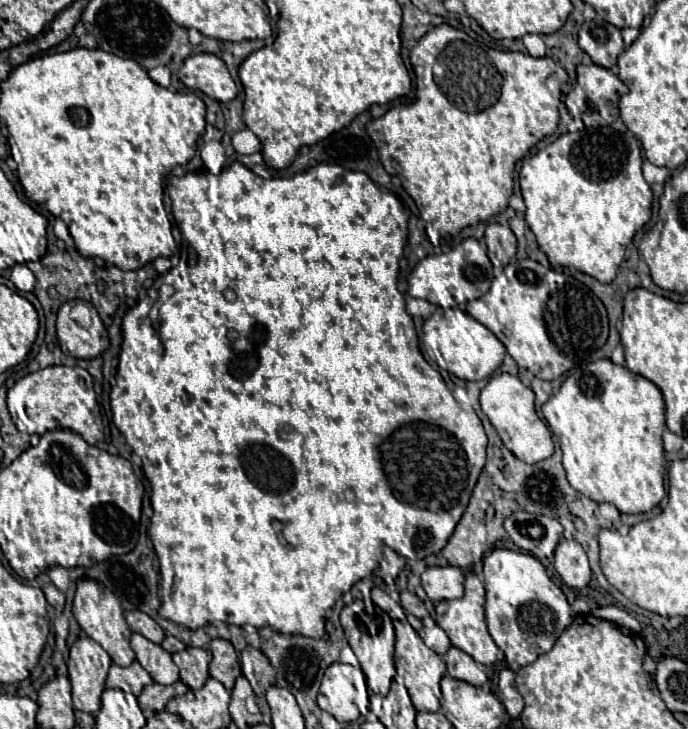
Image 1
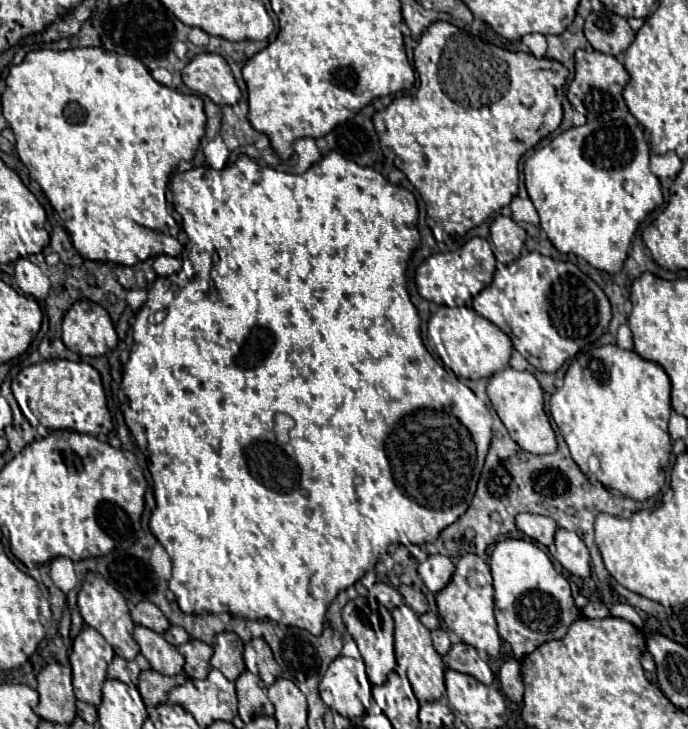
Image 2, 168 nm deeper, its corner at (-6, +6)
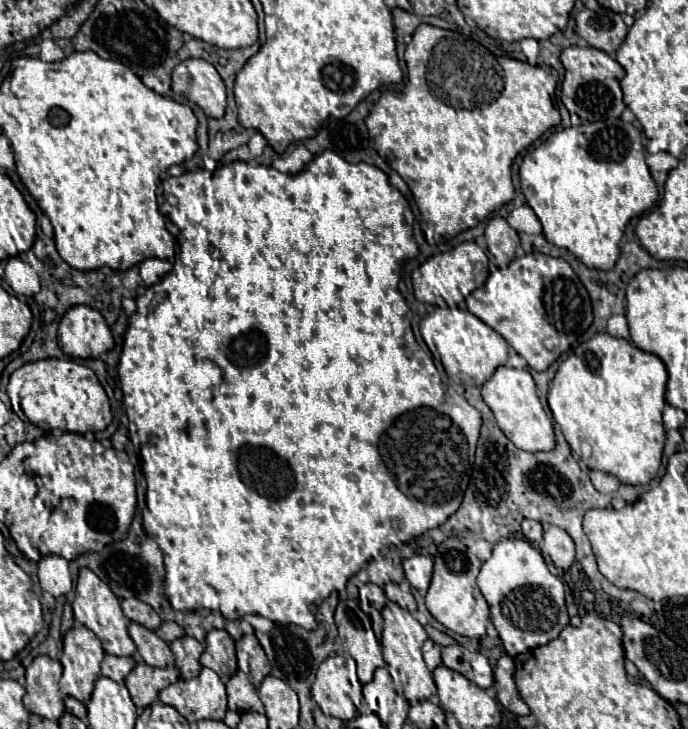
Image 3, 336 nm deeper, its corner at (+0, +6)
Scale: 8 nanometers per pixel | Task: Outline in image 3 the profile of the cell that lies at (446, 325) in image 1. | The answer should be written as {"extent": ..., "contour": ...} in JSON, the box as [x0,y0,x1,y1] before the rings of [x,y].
{"extent":[420,307,508,386],"contour":[[[437,307],[423,319],[420,332],[431,353],[444,364],[446,374],[462,386],[482,386],[508,360],[508,342],[468,310]]]}

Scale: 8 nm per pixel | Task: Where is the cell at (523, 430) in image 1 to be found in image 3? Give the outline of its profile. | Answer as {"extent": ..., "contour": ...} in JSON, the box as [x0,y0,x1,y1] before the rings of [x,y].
{"extent":[482,366,554,452],"contour":[[[500,366],[494,372],[494,376],[482,386],[482,398],[488,404],[488,408],[494,412],[500,430],[506,434],[508,440],[514,442],[516,448],[526,452],[554,450],[554,428],[540,404],[534,378],[530,376],[528,370]]]}

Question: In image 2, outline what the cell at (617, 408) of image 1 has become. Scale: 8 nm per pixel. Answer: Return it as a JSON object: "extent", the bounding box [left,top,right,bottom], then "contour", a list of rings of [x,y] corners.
{"extent":[550,344,672,502],"contour":[[[616,344],[580,352],[564,376],[564,386],[558,388],[550,398],[550,414],[578,468],[590,476],[588,460],[594,454],[600,462],[600,472],[592,474],[592,478],[604,488],[618,490],[626,498],[638,502],[656,496],[666,482],[664,468],[668,466],[672,452],[672,440],[668,434],[671,412],[671,382],[668,374],[658,364],[640,358],[636,352],[620,350]]]}

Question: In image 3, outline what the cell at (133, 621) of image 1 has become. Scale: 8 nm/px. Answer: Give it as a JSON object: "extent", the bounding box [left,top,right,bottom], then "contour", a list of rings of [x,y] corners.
{"extent":[122,598,162,630],"contour":[[[128,598],[128,600],[122,600],[122,610],[124,614],[132,620],[132,622],[138,622],[142,626],[146,626],[148,630],[156,630],[162,620],[160,616],[154,612],[152,606],[148,606],[146,602],[138,600],[138,598]]]}

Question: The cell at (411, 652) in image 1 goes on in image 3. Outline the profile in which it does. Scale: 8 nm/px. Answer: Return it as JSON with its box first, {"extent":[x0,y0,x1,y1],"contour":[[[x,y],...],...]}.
{"extent":[382,602,436,702],"contour":[[[386,602],[384,610],[382,610],[382,618],[384,618],[384,630],[382,630],[384,660],[388,664],[390,662],[398,662],[400,680],[402,680],[402,686],[404,686],[406,700],[408,702],[428,700],[430,696],[436,694],[436,684],[434,684],[432,672],[426,668],[426,664],[422,660],[422,644],[428,640],[428,634],[424,630],[424,626],[408,610],[402,610],[394,602]]]}

